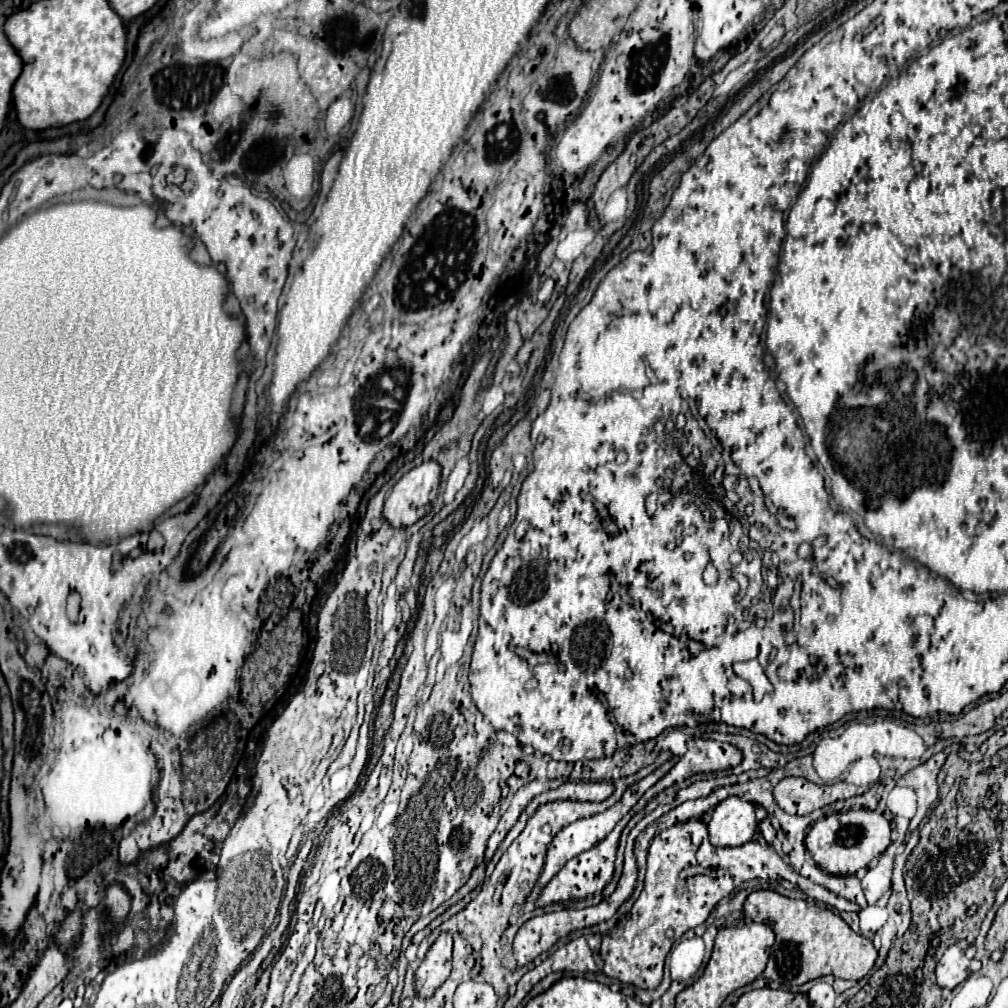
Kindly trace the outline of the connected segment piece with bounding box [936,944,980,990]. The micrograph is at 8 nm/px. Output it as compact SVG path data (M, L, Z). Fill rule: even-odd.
M952 944L944 956L940 958L938 966L936 966L936 980L938 980L938 986L940 988L946 988L946 990L954 990L962 980L966 980L972 972L976 972L980 968L980 962L978 960L968 960L964 956L964 952Z

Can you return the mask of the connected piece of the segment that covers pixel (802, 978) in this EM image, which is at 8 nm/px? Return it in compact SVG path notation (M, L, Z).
M756 890L748 894L744 914L754 922L772 924L776 942L770 948L770 960L764 976L782 986L800 986L826 974L858 982L872 970L878 958L878 950L872 940L856 934L838 914L816 906L810 898L792 900L774 890Z

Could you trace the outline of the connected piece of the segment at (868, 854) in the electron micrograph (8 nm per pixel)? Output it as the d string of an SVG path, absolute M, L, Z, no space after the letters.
M846 810L838 814L824 816L814 822L806 834L806 850L812 854L816 864L830 874L846 876L860 868L868 868L874 858L878 858L890 846L890 822L876 810Z

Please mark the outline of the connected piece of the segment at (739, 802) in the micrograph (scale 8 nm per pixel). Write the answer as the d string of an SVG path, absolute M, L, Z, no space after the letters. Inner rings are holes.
M738 796L722 800L708 822L710 842L714 846L742 846L752 840L758 820L754 816L754 804Z

